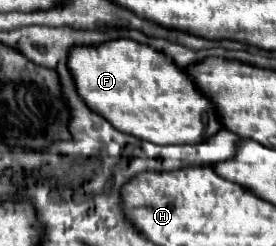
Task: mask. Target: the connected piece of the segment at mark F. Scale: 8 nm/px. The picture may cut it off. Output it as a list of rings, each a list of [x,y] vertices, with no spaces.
[[[132,39],[76,45],[68,51],[68,71],[82,101],[126,135],[156,145],[178,145],[200,143],[222,129],[214,105],[194,87],[186,71],[148,45]]]

